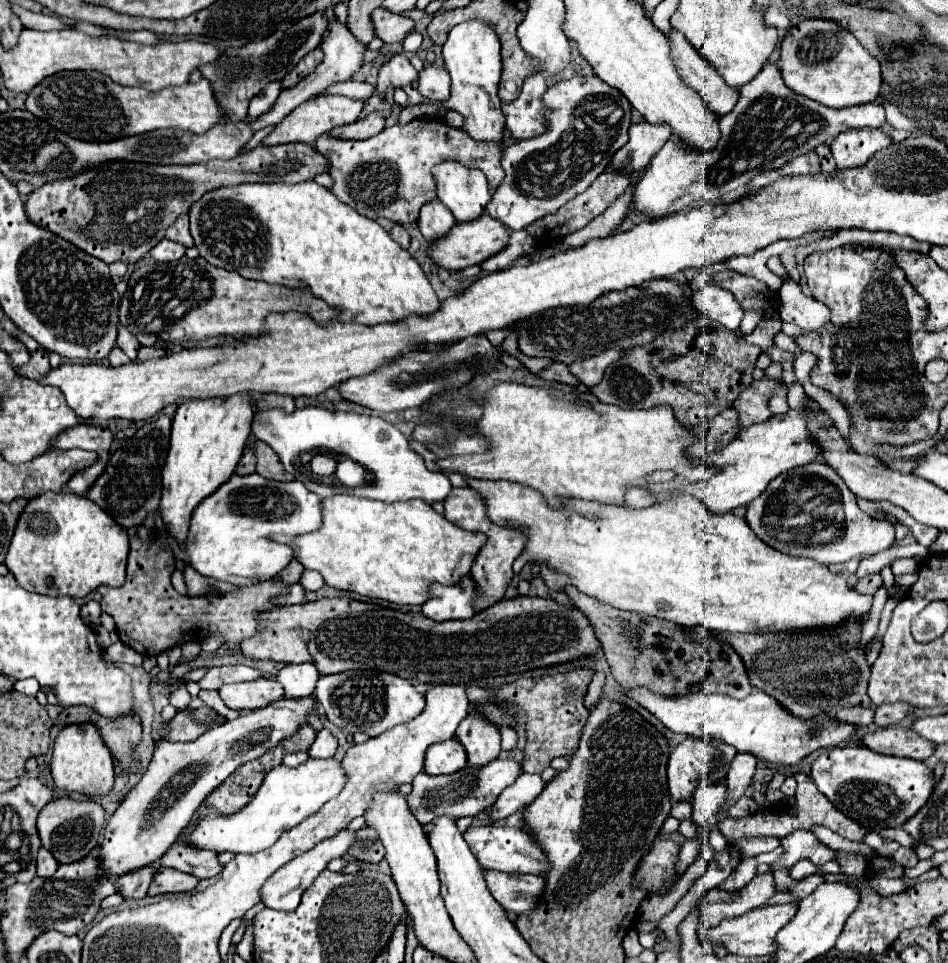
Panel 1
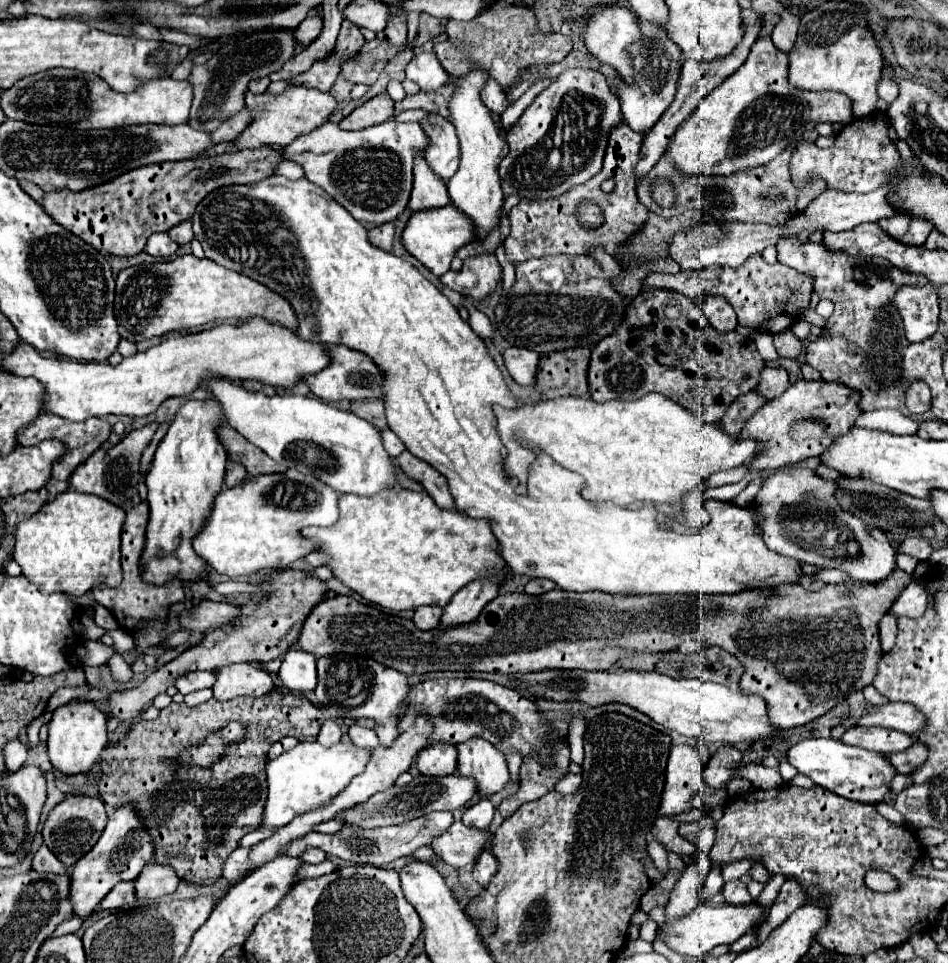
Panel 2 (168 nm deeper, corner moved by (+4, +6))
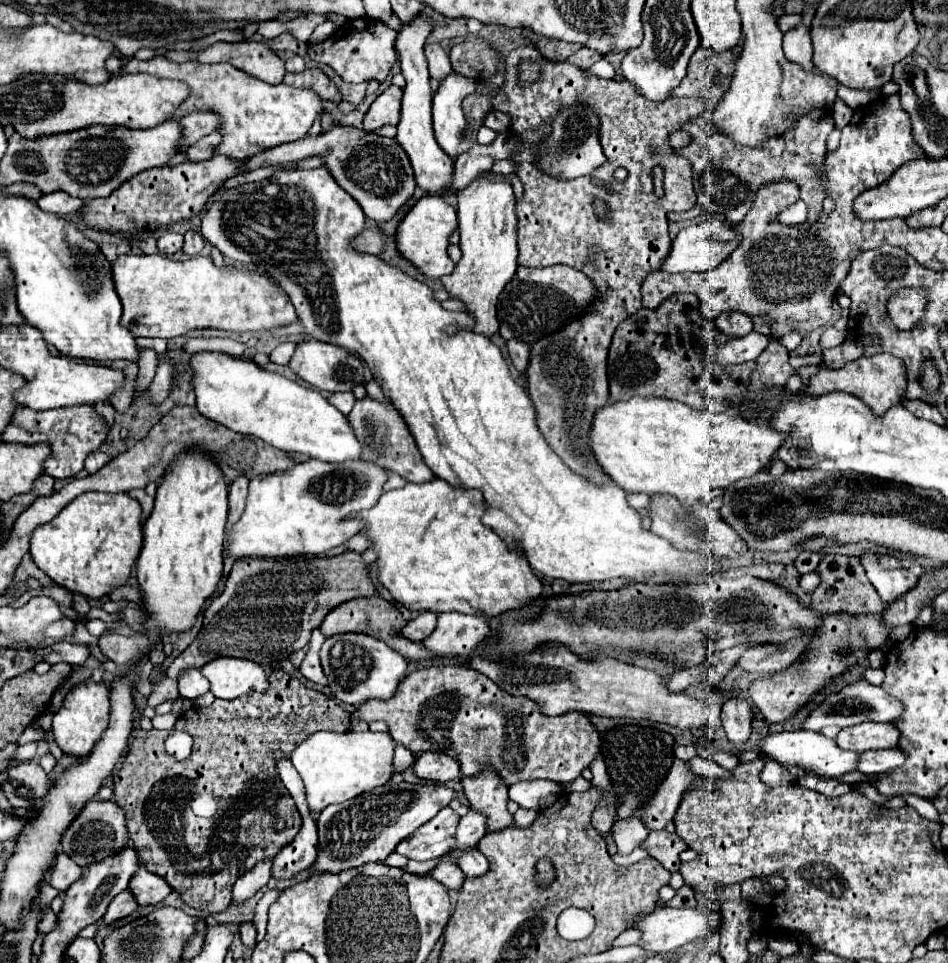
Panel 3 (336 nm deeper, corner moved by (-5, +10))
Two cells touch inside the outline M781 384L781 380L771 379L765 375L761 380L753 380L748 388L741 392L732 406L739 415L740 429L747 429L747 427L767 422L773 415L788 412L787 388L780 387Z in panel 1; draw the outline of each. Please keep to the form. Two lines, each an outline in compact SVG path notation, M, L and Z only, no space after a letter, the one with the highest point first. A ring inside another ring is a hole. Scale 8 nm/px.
M765 375L761 380L753 380L748 388L741 392L732 406L739 415L740 429L767 422L773 416L769 401L772 401L781 384L781 380Z
M779 387L775 392L772 401L769 401L769 409L773 415L782 414L788 412L788 397L787 397L787 388Z

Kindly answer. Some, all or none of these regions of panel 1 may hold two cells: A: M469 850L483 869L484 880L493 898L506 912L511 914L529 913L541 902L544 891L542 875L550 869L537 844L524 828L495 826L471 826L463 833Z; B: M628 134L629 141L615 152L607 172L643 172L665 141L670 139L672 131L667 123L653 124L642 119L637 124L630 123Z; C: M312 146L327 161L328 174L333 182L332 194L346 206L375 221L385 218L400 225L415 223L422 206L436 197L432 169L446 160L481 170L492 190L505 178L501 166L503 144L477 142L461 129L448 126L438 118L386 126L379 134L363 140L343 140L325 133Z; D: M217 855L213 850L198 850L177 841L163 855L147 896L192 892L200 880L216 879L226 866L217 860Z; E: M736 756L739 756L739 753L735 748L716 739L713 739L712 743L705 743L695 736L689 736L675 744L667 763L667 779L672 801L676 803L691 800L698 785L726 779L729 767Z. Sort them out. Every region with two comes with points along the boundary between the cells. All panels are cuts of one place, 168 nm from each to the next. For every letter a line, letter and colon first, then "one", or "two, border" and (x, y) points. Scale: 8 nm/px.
A: two, border (484, 869), (491, 868), (507, 872), (520, 871), (541, 876)
B: one
C: one
D: two, border (159, 865), (172, 867), (178, 871), (194, 875), (199, 881)
E: one

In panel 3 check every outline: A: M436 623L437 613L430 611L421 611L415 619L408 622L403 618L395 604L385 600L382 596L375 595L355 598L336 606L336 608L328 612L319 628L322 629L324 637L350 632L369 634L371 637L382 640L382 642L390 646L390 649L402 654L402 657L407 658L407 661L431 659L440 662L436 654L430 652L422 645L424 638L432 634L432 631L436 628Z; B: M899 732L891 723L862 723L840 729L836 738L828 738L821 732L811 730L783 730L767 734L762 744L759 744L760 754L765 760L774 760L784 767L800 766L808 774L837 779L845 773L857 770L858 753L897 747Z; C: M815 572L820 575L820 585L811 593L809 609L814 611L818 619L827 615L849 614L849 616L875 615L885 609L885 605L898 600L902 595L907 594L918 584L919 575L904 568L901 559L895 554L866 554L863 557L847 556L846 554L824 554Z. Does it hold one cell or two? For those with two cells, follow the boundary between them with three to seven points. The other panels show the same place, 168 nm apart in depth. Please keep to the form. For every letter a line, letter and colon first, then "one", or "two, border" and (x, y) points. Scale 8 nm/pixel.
A: two, border (407, 621), (400, 629), (400, 632), (407, 639), (421, 643)
B: two, border (835, 738), (835, 742), (839, 747), (857, 753)
C: two, border (861, 557), (860, 560), (862, 567), (866, 571), (867, 579), (885, 604)

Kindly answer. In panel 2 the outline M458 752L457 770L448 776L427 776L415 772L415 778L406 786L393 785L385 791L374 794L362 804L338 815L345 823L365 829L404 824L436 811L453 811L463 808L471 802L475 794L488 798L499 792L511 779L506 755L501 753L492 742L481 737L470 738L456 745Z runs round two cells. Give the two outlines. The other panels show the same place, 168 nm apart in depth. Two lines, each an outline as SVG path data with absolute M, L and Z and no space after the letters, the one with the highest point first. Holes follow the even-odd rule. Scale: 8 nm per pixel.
M481 737L470 738L456 745L458 752L456 773L477 781L478 794L488 798L499 792L511 779L506 755L492 742Z
M415 772L415 778L406 786L393 785L385 791L374 794L362 804L357 804L350 810L340 813L338 817L354 826L376 829L376 827L404 824L436 811L453 811L463 808L478 792L477 781L461 773L439 777Z

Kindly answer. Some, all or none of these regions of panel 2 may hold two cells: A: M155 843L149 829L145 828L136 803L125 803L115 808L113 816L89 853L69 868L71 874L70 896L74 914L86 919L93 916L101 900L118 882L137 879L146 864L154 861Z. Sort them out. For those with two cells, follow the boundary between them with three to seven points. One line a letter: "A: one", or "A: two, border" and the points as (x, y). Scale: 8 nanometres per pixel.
A: one

